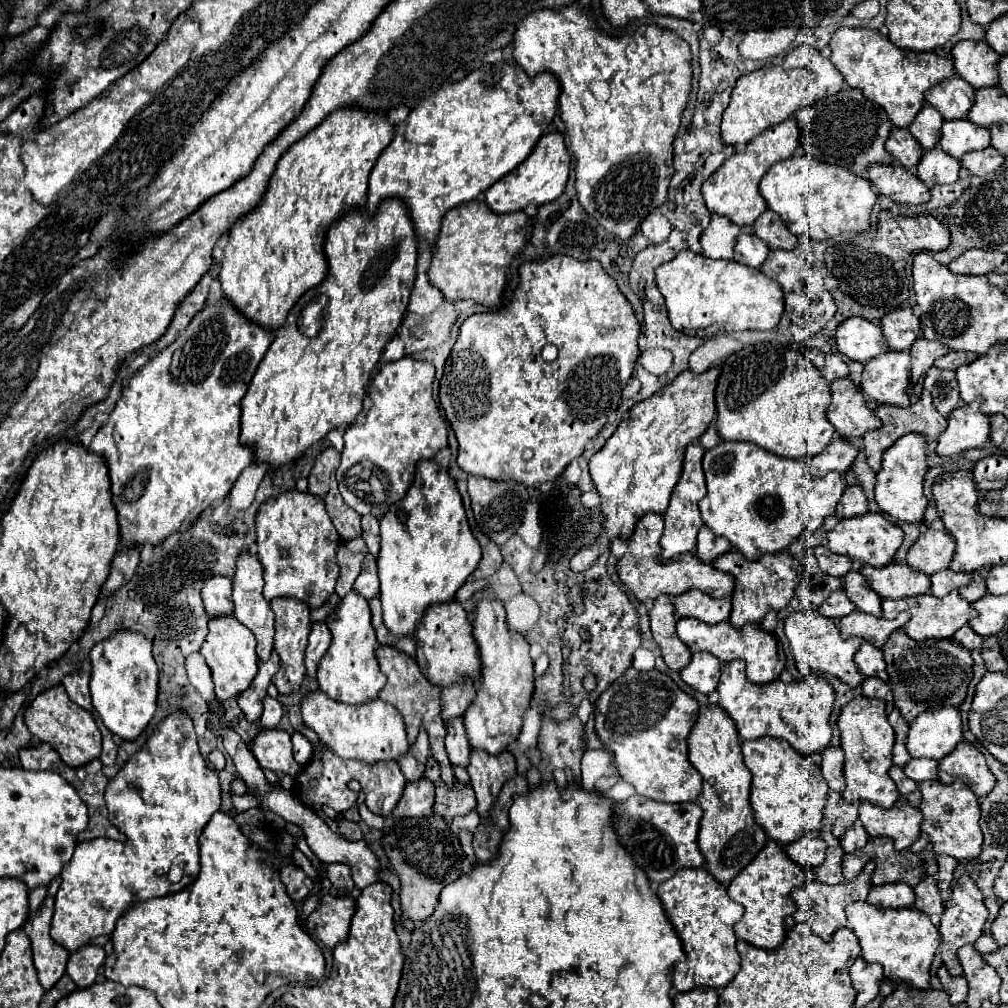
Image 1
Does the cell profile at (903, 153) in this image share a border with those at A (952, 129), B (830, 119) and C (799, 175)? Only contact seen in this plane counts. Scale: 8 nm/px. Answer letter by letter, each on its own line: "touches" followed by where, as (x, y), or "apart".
A: apart
B: touches (886, 148)
C: apart

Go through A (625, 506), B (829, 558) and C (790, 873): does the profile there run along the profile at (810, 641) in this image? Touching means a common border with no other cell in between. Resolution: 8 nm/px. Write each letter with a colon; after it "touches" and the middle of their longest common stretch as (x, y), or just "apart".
A: apart
B: apart
C: apart

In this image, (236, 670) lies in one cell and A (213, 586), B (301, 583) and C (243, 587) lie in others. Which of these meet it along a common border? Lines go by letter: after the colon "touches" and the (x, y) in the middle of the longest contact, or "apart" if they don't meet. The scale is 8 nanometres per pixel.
A: touches (220, 616)
B: apart
C: touches (251, 632)

